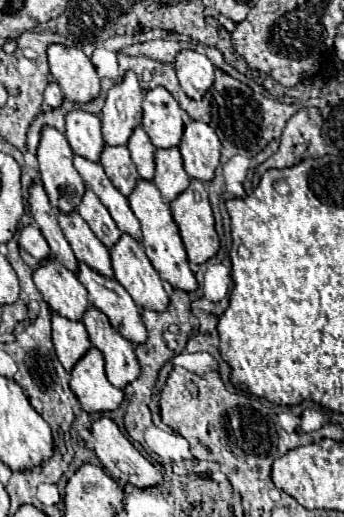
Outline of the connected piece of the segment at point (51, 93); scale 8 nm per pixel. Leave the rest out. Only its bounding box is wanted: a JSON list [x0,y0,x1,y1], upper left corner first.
[45,81,63,109]

